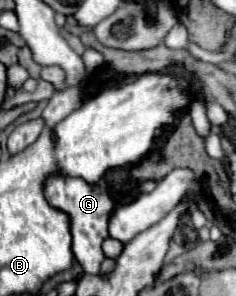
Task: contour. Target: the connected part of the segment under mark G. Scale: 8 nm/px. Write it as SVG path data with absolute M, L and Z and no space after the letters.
M56 171L44 179L44 197L50 203L50 207L54 207L70 217L72 253L74 253L76 261L82 265L84 273L98 275L100 263L104 261L102 243L110 237L108 221L114 211L114 201L110 197L108 189L102 183L88 183L82 177L70 177L70 175Z

